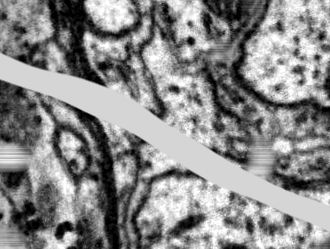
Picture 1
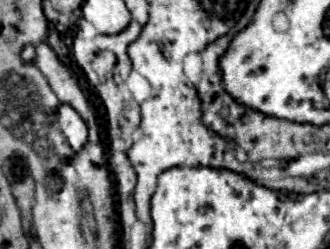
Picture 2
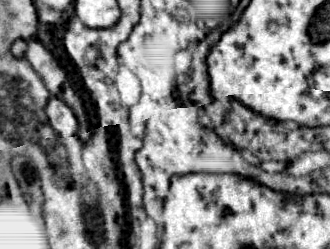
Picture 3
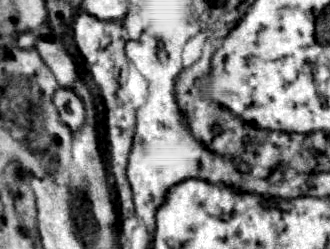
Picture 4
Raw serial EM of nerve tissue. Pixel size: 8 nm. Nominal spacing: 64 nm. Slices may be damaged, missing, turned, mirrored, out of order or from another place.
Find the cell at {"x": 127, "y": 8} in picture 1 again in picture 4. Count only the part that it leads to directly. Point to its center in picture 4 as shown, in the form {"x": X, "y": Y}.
{"x": 104, "y": 0}

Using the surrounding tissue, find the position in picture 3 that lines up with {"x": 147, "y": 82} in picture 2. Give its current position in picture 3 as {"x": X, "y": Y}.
{"x": 138, "y": 83}

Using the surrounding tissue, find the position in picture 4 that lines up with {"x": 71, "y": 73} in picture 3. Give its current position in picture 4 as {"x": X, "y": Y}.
{"x": 80, "y": 72}

